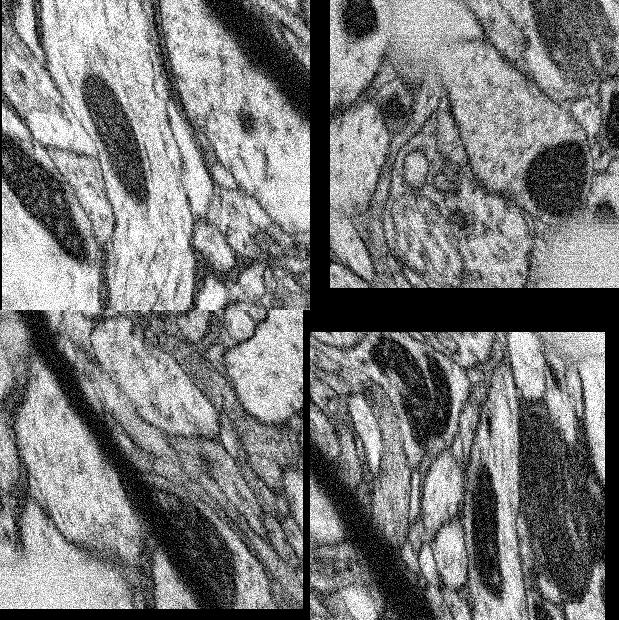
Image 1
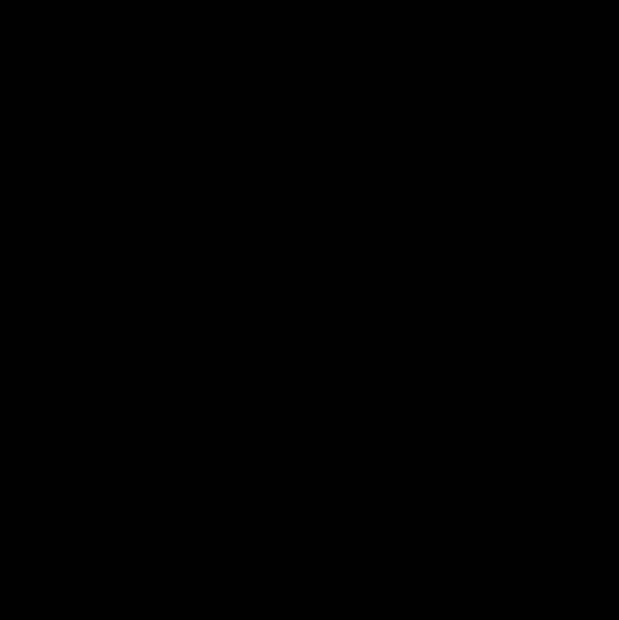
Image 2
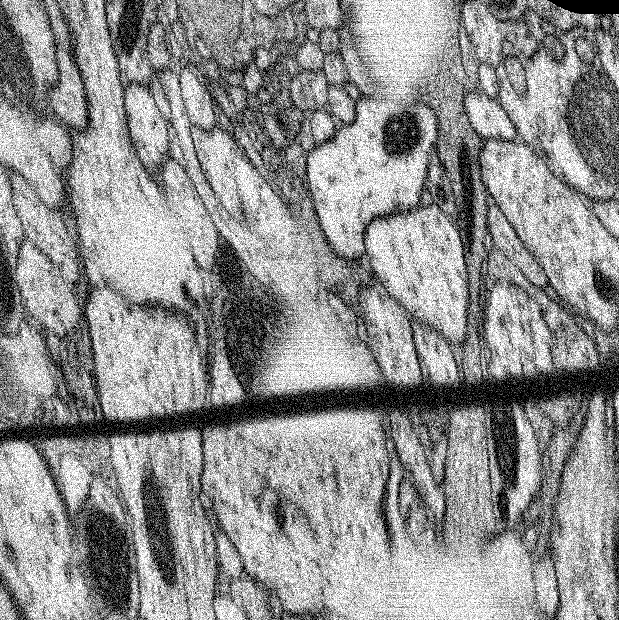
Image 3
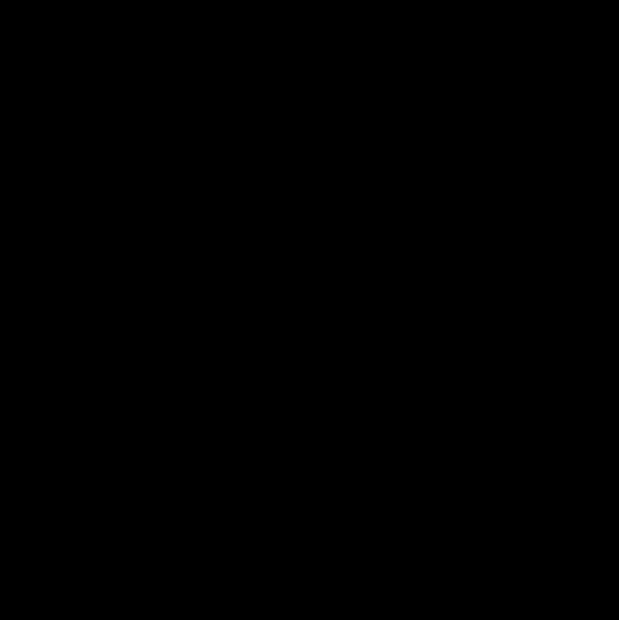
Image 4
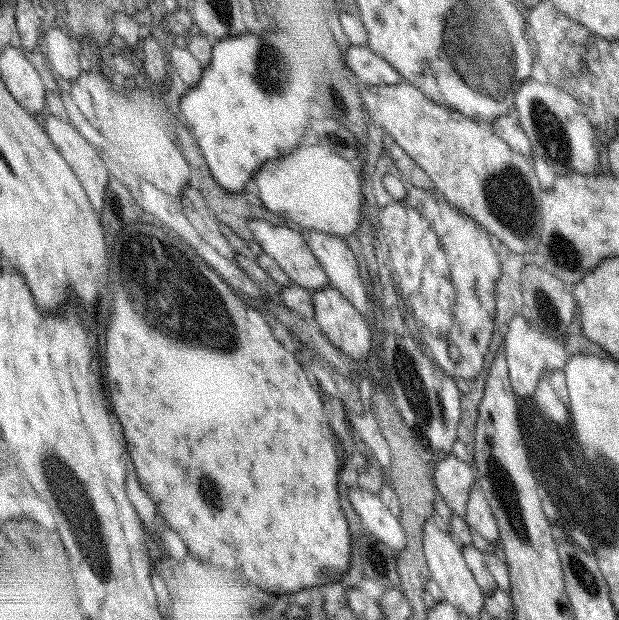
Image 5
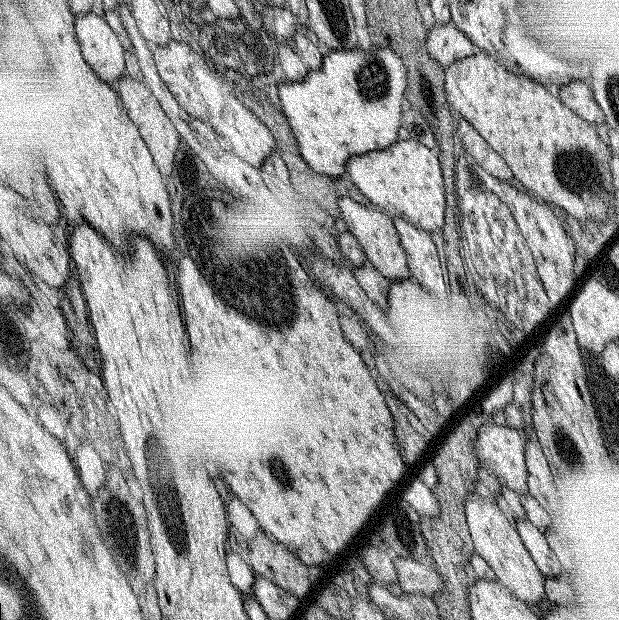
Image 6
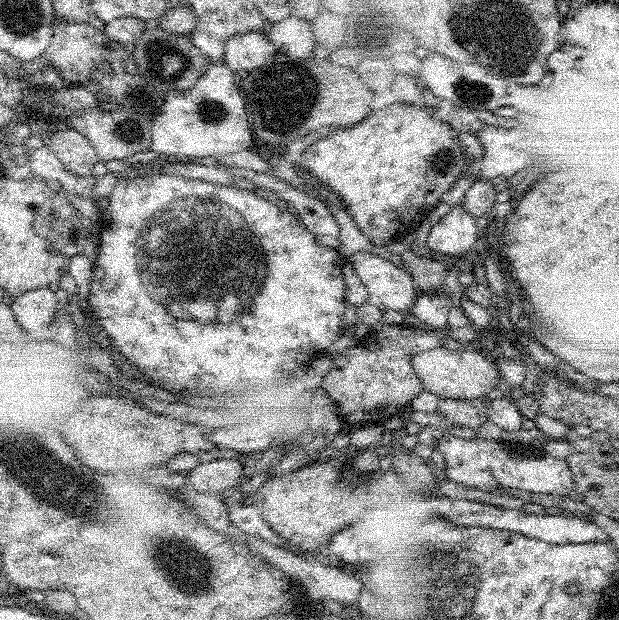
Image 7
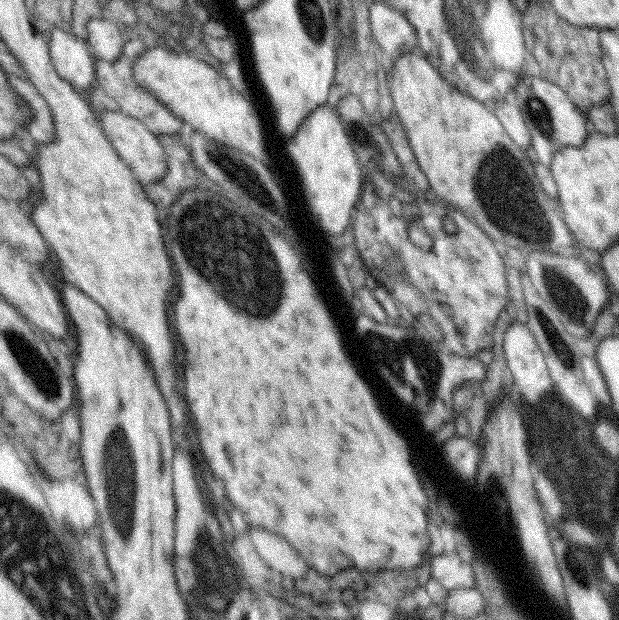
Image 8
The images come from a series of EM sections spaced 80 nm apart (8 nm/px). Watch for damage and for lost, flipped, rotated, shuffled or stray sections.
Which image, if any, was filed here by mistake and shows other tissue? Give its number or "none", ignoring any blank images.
7

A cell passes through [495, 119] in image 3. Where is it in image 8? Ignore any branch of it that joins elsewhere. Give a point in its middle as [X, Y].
[397, 36]

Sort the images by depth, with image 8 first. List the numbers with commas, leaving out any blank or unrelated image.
8, 1, 5, 6, 3

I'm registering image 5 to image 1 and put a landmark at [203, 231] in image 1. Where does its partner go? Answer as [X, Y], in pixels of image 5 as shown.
[163, 595]

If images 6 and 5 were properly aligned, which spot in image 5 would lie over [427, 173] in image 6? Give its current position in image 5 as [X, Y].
[344, 188]

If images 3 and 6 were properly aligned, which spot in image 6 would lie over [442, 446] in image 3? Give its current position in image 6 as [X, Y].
[449, 403]

